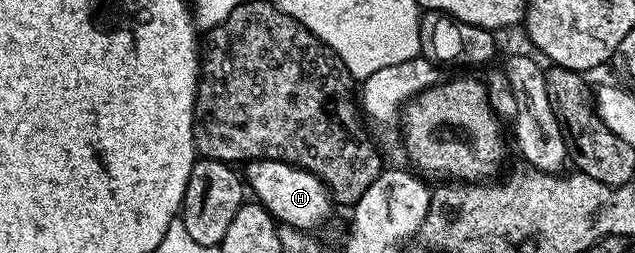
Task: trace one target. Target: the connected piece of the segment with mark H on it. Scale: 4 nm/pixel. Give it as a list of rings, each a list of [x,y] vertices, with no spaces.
[[[250,160],[243,165],[242,176],[246,188],[254,195],[255,203],[265,208],[273,220],[289,228],[316,230],[328,220],[334,201],[328,187],[314,174],[281,160]]]

